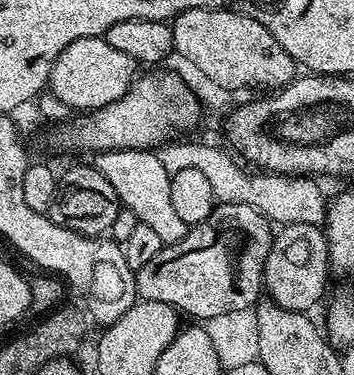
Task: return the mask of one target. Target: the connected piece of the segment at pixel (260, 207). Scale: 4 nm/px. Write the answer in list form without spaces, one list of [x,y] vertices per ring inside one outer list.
[[[189,140],[170,141],[156,151],[163,168],[166,168],[170,176],[185,168],[198,169],[210,181],[211,192],[219,204],[247,204],[279,226],[287,223],[320,225],[324,221],[327,198],[324,198],[314,177],[268,172],[251,174],[241,168],[223,149],[203,142],[185,141]]]

